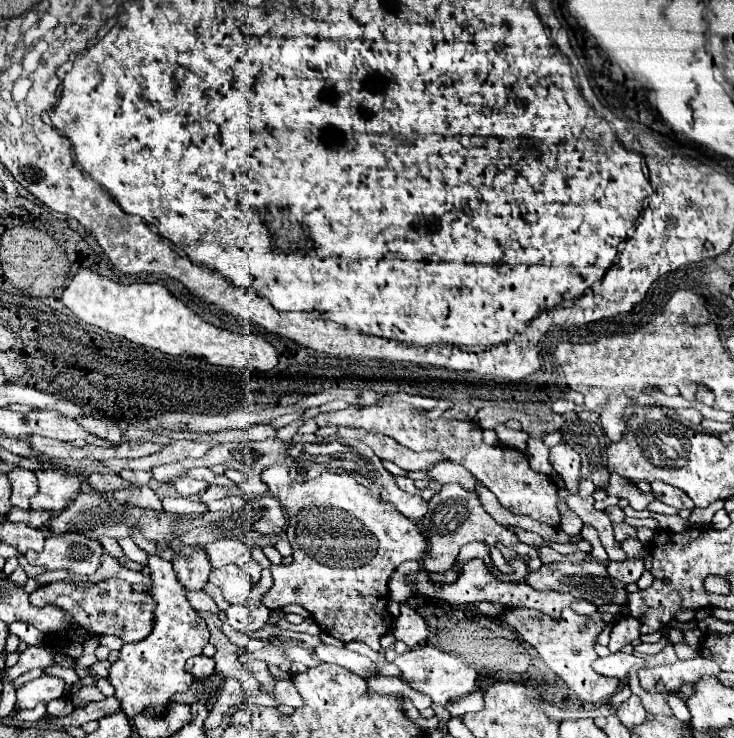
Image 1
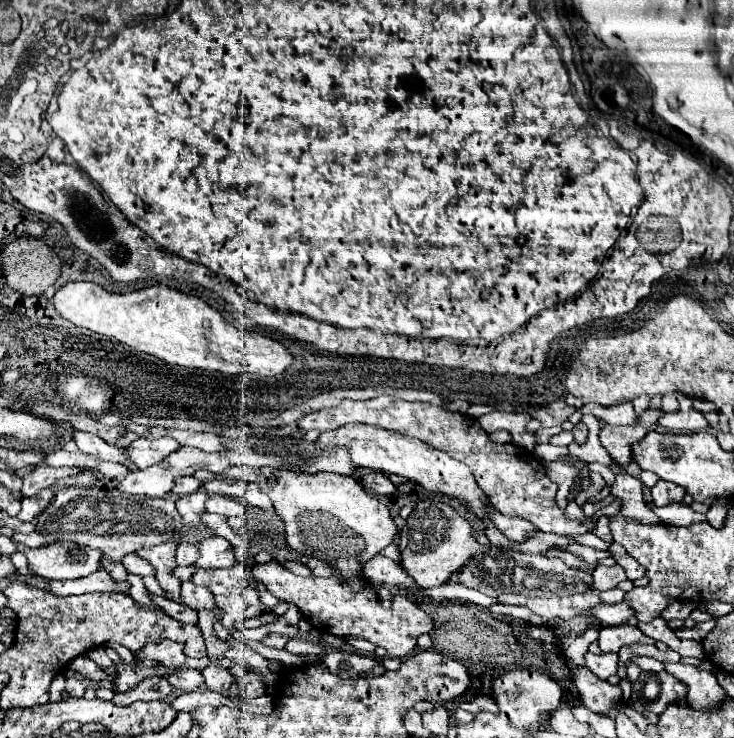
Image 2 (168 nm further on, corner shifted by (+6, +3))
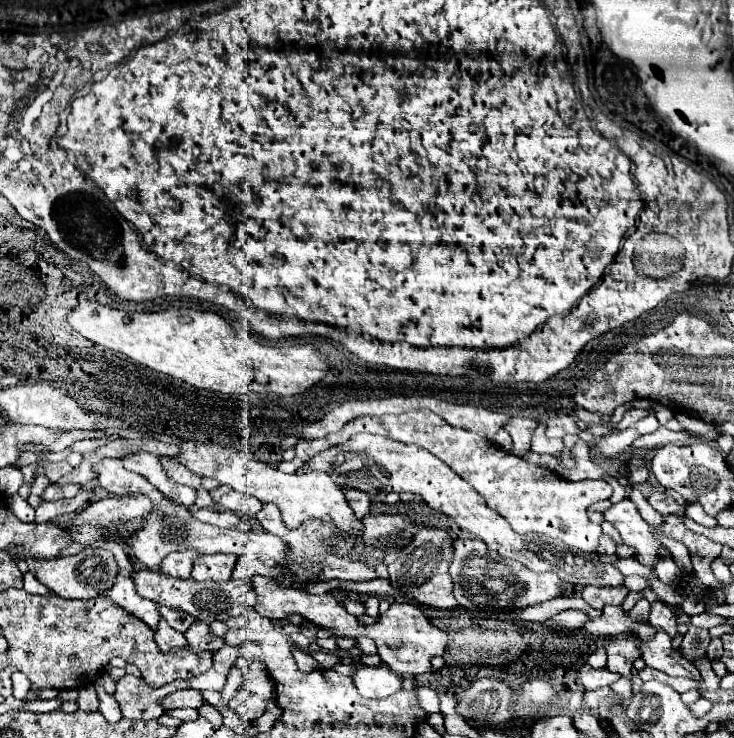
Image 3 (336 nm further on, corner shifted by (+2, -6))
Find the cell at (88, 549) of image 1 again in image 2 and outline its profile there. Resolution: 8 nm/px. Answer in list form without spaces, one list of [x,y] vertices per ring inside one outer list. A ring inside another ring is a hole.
[[[62,541],[58,545],[44,545],[36,549],[18,543],[18,551],[22,551],[28,557],[28,565],[36,575],[48,579],[88,577],[98,569],[100,559],[100,551],[72,541]]]

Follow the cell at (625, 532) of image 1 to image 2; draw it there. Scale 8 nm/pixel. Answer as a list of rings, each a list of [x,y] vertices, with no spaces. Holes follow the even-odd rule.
[[[600,517],[598,519],[598,523],[596,523],[596,529],[594,529],[594,533],[602,539],[602,541],[608,541],[608,543],[612,543],[612,537],[610,537],[610,527],[608,527],[608,523],[610,523],[610,519],[608,517]]]

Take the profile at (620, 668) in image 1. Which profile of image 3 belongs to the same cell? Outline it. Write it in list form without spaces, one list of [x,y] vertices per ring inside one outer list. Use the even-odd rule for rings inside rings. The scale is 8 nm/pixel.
[[[584,664],[578,672],[578,684],[582,684],[584,690],[596,690],[596,688],[602,688],[602,686],[610,686],[618,678],[620,678],[620,674],[614,674],[608,668],[596,670],[590,664]]]

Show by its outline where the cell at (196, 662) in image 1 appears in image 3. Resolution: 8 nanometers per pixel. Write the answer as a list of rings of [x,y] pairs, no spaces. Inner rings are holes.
[[[176,690],[162,698],[162,708],[164,710],[174,710],[174,708],[200,708],[202,706],[202,694],[198,690]]]

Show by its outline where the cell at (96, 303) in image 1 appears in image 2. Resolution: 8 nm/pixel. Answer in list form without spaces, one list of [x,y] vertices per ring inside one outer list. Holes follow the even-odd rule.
[[[74,281],[56,291],[54,307],[64,319],[78,327],[114,337],[136,351],[156,355],[172,365],[232,375],[258,373],[264,377],[274,377],[292,363],[292,355],[286,347],[280,347],[278,341],[254,331],[236,329],[202,299],[166,285],[154,285],[132,293],[110,293],[98,283]]]

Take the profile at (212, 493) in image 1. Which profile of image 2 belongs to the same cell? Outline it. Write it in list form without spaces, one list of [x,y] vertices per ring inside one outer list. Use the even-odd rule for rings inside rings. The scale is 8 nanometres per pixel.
[[[196,491],[196,493],[180,497],[176,501],[176,509],[186,523],[198,523],[200,521],[200,511],[204,511],[206,501],[208,501],[208,493]]]

